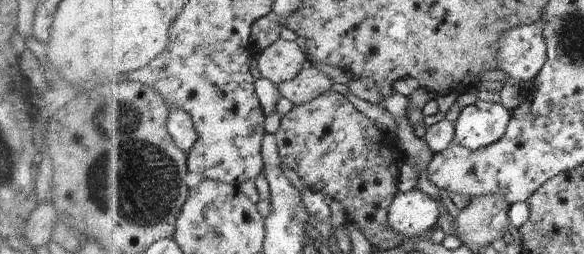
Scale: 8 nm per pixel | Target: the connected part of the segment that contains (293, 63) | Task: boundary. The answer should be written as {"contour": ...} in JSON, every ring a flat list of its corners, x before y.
{"contour":[[284,39,264,50,258,60,258,68,263,78,270,79,278,86,299,77,309,64,308,53,304,53,295,41]]}

